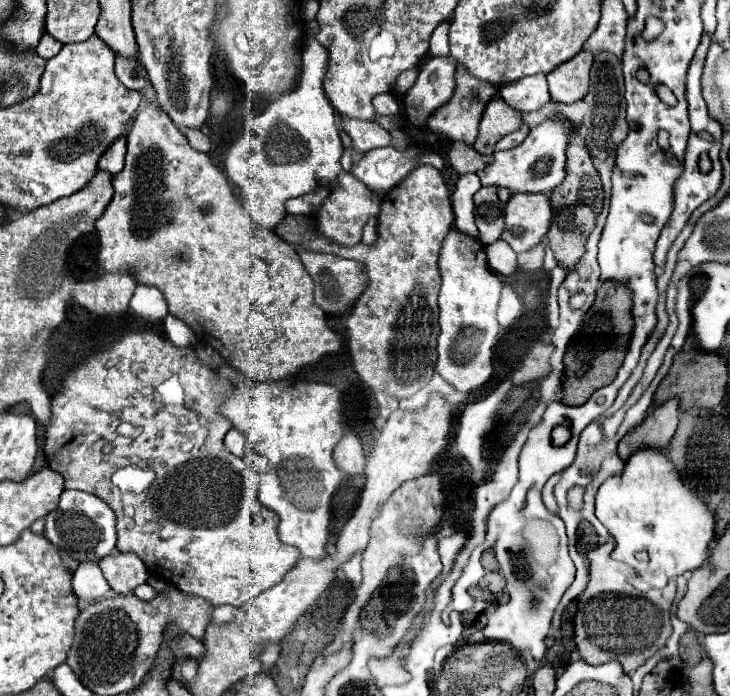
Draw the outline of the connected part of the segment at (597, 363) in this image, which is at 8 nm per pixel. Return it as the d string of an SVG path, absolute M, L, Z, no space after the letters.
M604 282L598 290L596 302L584 318L580 332L574 336L566 350L566 378L562 388L562 402L566 402L568 406L582 406L598 388L608 386L616 378L616 372L626 356L624 338L630 338L632 328L632 292L628 292L628 288L620 282Z

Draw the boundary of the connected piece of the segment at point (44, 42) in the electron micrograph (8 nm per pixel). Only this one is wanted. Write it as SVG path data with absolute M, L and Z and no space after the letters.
M44 34L44 38L40 40L36 52L38 52L38 56L42 56L42 58L54 58L54 56L60 52L60 48L62 48L60 42L56 42L50 34Z

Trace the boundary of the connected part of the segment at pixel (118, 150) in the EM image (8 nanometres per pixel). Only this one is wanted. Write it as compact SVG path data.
M120 136L120 138L108 148L108 152L104 152L104 156L102 156L100 162L98 162L98 168L110 172L112 176L116 176L116 174L122 170L122 166L124 166L124 156L126 156L126 138Z

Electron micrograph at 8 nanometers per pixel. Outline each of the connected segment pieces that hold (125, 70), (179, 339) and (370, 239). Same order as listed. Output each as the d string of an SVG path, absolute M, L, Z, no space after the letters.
M116 58L116 76L130 90L142 90L148 84L144 66L136 62L128 62L124 58Z
M166 316L164 330L166 330L168 338L176 346L192 346L192 344L196 344L196 334L192 332L192 328L188 328L182 320L178 320L174 316Z
M372 216L366 226L364 226L361 242L364 244L374 244L378 240L378 232L376 232L376 216Z

